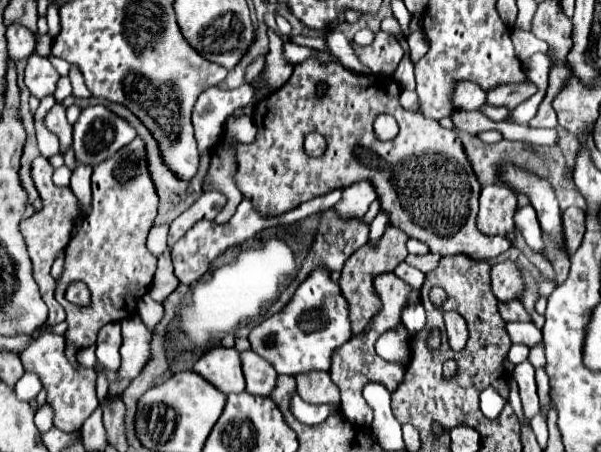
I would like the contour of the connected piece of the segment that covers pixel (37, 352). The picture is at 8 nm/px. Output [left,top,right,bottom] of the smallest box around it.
[21,330,99,432]

